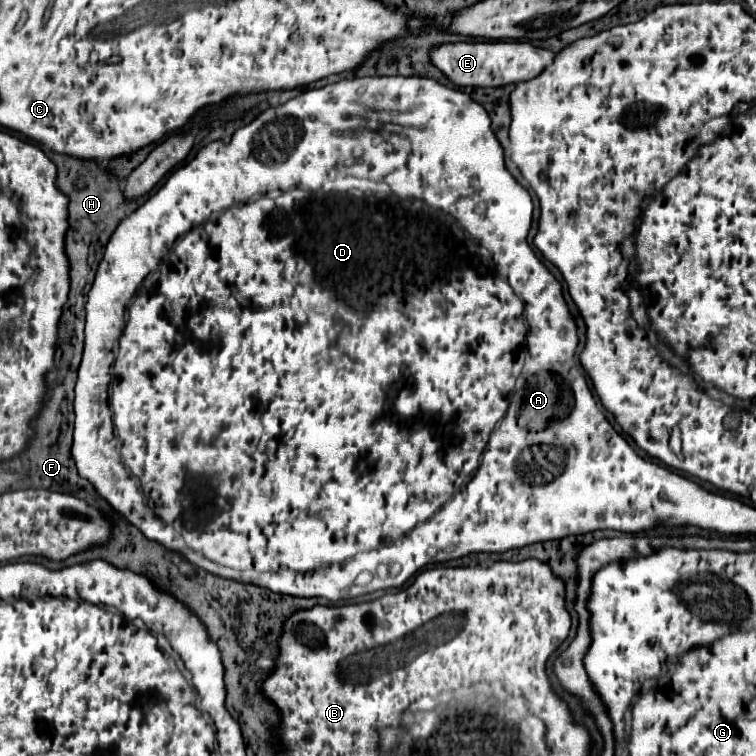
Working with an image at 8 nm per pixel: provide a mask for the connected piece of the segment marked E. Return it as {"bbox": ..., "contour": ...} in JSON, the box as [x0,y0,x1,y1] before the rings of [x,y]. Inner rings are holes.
{"bbox":[432,41,556,87],"contour":[[[462,41],[462,43],[446,43],[442,47],[432,49],[432,63],[448,75],[448,79],[456,85],[472,85],[472,87],[502,87],[508,83],[530,81],[546,69],[556,57],[556,53],[548,49],[534,47],[522,41]]]}

